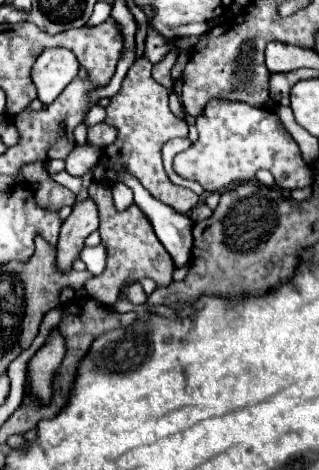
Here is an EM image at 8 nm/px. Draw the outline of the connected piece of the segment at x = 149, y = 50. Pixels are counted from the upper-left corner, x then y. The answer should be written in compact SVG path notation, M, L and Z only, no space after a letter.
M148 32L148 38L146 38L146 44L144 44L144 58L150 60L152 64L160 62L160 58L174 48L174 42L170 40L164 40L162 36L152 36L152 32Z

